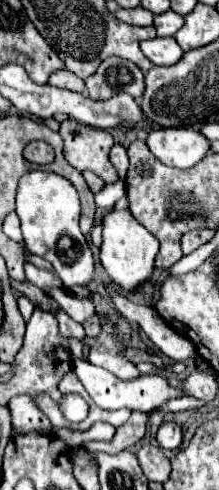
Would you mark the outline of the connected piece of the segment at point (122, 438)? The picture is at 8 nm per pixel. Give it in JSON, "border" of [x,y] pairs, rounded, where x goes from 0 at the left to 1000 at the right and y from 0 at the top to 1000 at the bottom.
{"border":[[[603,841],[594,857],[575,865],[557,865],[548,873],[530,873],[530,890],[511,894],[511,902],[402,902],[384,914],[402,922],[438,918],[438,922],[484,922],[484,927],[539,927],[658,894],[667,861],[676,861],[676,853],[658,841]]]}

